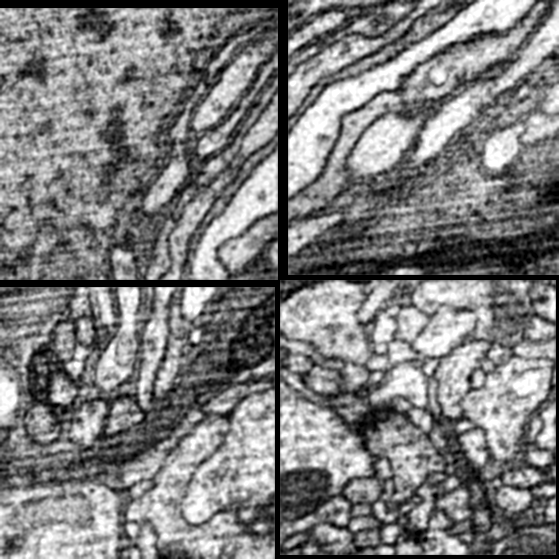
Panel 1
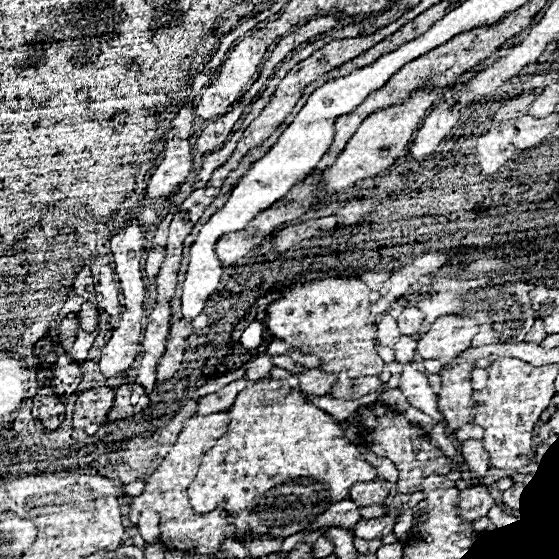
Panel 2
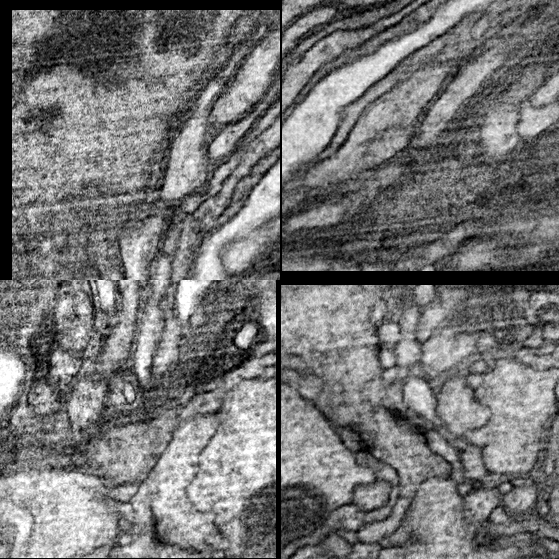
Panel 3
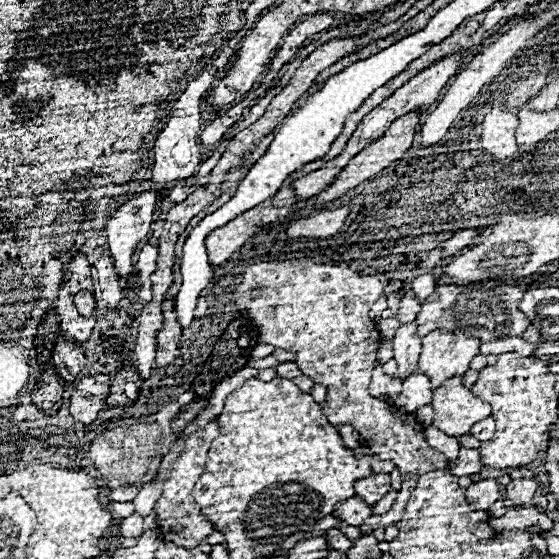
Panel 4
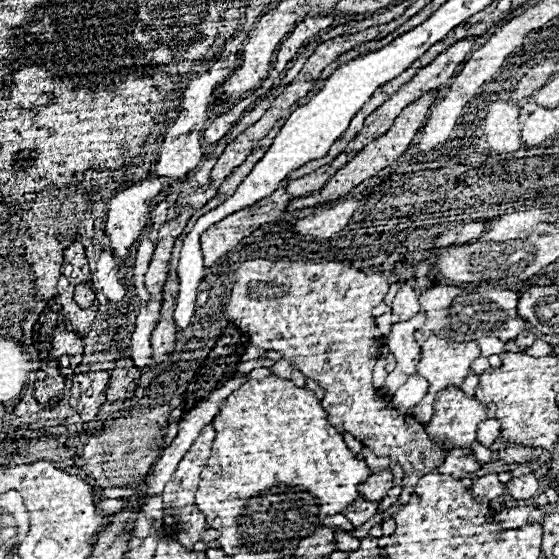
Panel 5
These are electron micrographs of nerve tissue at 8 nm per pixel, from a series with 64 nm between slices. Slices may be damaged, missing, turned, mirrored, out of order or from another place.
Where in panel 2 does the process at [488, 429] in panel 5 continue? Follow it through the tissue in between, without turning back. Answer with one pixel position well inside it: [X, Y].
[473, 432]

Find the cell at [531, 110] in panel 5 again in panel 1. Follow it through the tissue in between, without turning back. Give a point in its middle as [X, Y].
[535, 127]

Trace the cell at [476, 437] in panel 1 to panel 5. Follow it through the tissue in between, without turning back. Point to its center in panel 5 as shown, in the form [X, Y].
[456, 465]

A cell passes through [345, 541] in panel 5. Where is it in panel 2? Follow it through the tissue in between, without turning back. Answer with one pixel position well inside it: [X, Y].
[323, 547]

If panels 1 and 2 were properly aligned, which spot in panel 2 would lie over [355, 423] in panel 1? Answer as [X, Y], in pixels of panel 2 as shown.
[359, 427]

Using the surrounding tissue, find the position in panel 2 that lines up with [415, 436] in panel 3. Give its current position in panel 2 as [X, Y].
[414, 431]

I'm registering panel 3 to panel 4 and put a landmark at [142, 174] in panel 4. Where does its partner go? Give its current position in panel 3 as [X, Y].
[153, 184]

